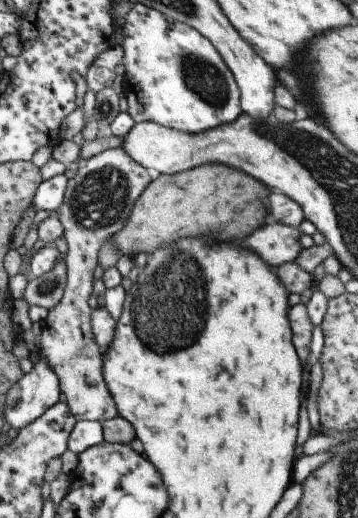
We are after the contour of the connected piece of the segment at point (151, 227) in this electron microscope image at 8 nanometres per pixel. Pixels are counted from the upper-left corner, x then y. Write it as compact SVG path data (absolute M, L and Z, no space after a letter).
M212 163L173 175L153 175L135 200L125 225L108 241L115 245L119 256L153 253L153 249L159 249L169 241L181 237L205 237L205 233L209 233L209 237L221 237L221 241L237 243L266 222L266 197L271 192L269 187L239 169Z

